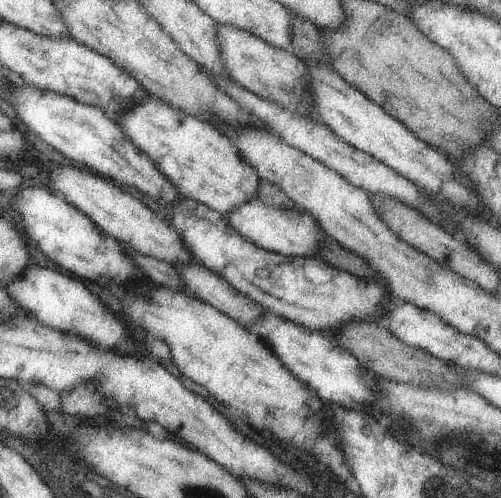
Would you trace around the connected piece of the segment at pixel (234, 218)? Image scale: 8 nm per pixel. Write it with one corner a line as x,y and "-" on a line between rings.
256,198
250,202
244,202
240,208
234,208
232,212
224,214
224,218
228,220
228,224
246,240
250,240
252,244
274,252
274,254
282,254
286,258
294,256
294,258
314,258
314,254
318,252
318,220
310,214
310,212
302,212
296,206
292,206
290,210
286,208
276,208
276,206
266,206
262,202
258,202

